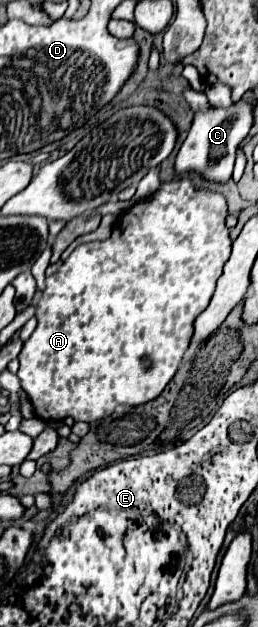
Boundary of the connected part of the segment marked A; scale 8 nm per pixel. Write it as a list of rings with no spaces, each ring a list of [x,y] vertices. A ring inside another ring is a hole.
[[[188,178],[166,182],[148,200],[138,202],[130,210],[122,212],[122,216],[118,216],[118,222],[116,222],[112,236],[108,240],[88,242],[88,244],[78,246],[64,260],[62,268],[54,276],[46,278],[46,290],[38,302],[38,308],[36,308],[38,326],[32,332],[32,336],[24,342],[24,346],[18,354],[18,360],[20,360],[18,378],[20,378],[24,392],[28,394],[30,402],[32,402],[32,406],[34,406],[36,416],[40,416],[46,422],[48,420],[62,420],[68,416],[74,420],[82,420],[82,422],[96,422],[96,420],[110,416],[114,412],[114,408],[120,404],[138,406],[138,404],[150,402],[166,388],[166,384],[176,374],[176,368],[178,368],[182,354],[186,352],[186,348],[190,344],[192,324],[194,324],[196,316],[208,306],[208,302],[216,290],[216,280],[222,276],[222,266],[226,264],[226,260],[230,256],[232,240],[228,236],[228,228],[224,224],[224,218],[226,218],[226,200],[220,192],[194,190],[194,184]]]

